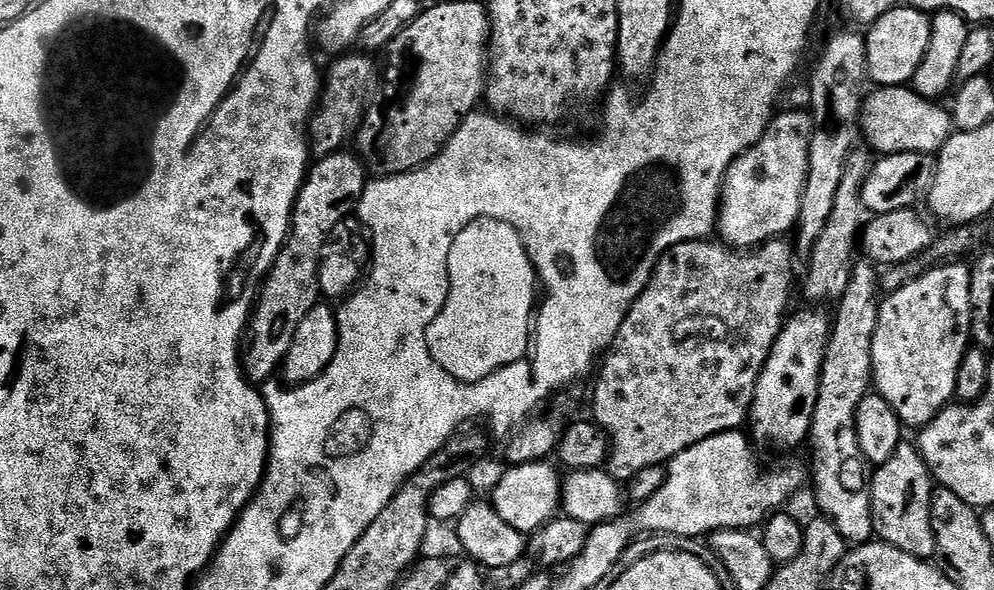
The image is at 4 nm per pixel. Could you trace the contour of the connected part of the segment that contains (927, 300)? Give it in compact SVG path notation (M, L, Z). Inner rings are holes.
M949 262L932 268L922 278L883 297L872 339L872 379L875 391L898 414L901 425L919 430L953 403L961 358L970 346L965 329L970 324L970 271L963 263Z

